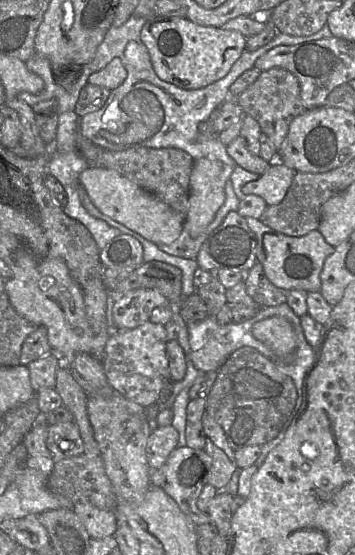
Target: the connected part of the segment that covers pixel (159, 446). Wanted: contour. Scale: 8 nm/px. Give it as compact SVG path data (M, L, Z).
M172 424L159 426L151 432L146 446L151 470L160 468L167 461L170 453L178 447L178 441L179 432Z

